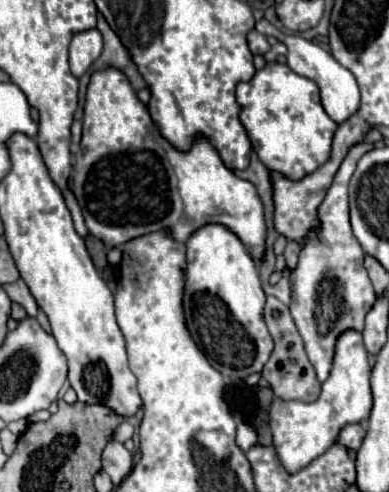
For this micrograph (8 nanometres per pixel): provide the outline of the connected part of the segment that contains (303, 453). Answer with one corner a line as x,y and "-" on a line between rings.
344,330
344,334
340,334
340,338
336,340
332,370
330,370
328,380
322,384
320,398
316,402
296,402
296,400
286,402
286,400
274,398
274,402
272,402
272,408
270,408
270,432
272,432
272,438
274,438
272,446
274,446
276,454
278,454
284,470
294,474
294,472
302,470
304,466
308,466
314,458
324,454
334,444
334,440
336,440
342,426
368,418
370,408
372,408
370,364
368,364
368,354
366,354
364,344
362,344
362,334
358,330

